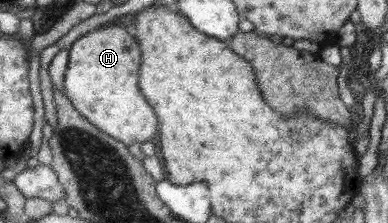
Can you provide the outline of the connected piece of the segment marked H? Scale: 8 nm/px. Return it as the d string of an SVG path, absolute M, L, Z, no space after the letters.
M122 25L100 27L78 38L69 50L69 60L63 79L63 89L73 108L100 132L116 138L127 147L148 142L158 132L158 120L152 108L138 90L141 53L136 39Z

